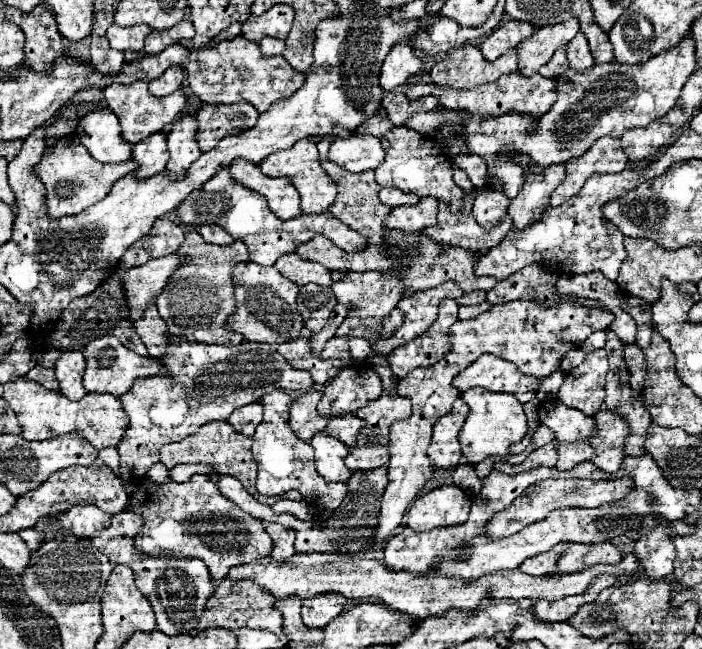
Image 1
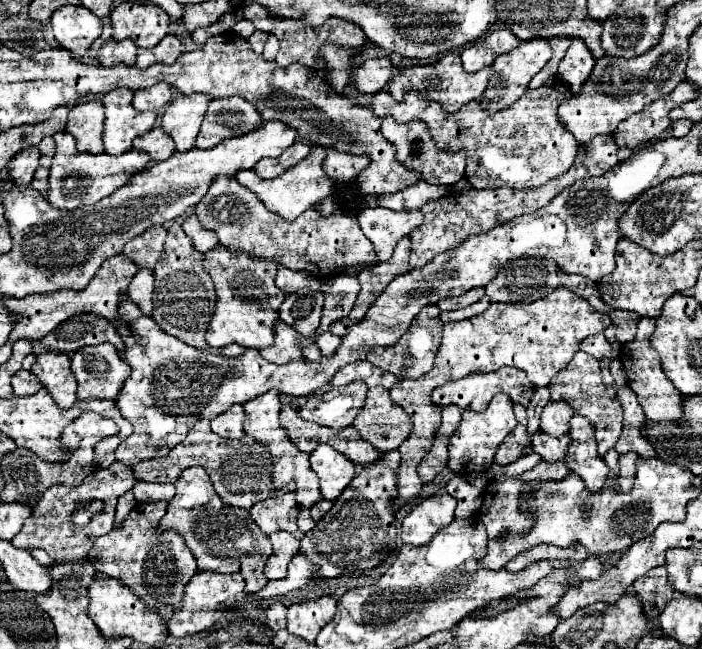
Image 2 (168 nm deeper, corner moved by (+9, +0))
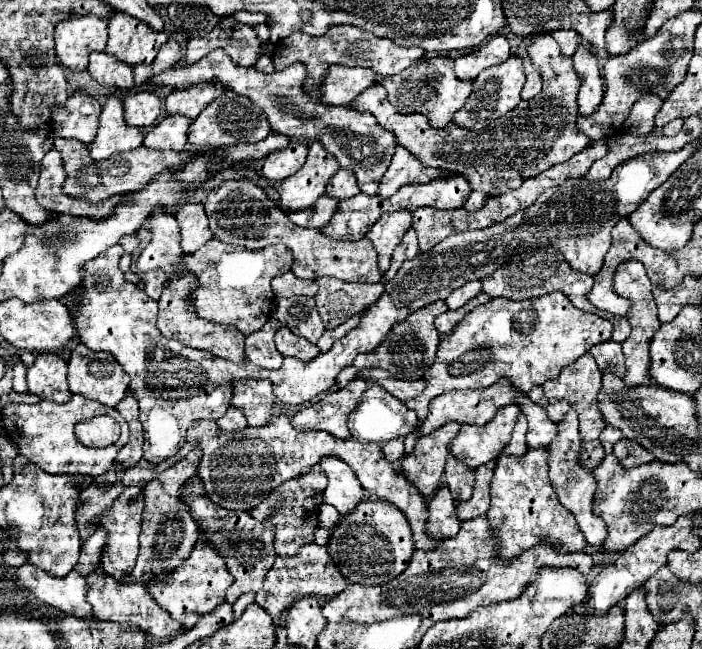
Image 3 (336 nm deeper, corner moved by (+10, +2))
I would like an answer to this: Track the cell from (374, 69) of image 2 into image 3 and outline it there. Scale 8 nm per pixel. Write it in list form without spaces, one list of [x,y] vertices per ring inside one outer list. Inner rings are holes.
[[[332,65],[320,85],[324,105],[350,105],[368,85],[374,85],[374,73],[364,67]]]

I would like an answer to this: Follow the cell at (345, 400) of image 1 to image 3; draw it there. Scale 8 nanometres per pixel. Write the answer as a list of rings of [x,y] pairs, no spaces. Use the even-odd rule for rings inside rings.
[[[356,379],[356,381],[350,381],[346,389],[326,393],[320,401],[300,409],[292,417],[292,427],[316,429],[316,431],[326,431],[338,439],[352,439],[346,427],[346,421],[348,421],[348,415],[356,409],[366,389],[368,389],[368,383],[364,379]]]

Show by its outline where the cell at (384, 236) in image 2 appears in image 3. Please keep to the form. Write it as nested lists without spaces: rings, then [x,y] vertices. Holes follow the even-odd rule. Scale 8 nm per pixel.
[[[400,211],[400,213],[388,213],[388,215],[380,217],[380,221],[376,221],[376,225],[372,225],[372,229],[368,231],[366,237],[376,247],[378,269],[380,269],[382,277],[390,267],[392,251],[402,241],[402,237],[410,229],[410,225],[412,225],[412,213]]]

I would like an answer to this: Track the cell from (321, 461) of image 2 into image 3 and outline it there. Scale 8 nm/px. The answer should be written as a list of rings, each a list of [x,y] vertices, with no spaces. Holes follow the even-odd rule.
[[[324,457],[320,467],[328,477],[328,487],[322,495],[324,503],[334,505],[342,517],[352,513],[364,501],[364,489],[360,489],[352,469],[344,461],[336,461],[336,457]]]

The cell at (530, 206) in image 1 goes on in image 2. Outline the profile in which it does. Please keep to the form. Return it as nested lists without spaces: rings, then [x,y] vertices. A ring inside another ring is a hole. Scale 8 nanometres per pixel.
[[[553,79],[539,89],[527,89],[513,105],[491,115],[477,99],[465,103],[457,113],[447,113],[439,103],[425,99],[417,89],[405,93],[403,101],[397,101],[389,91],[379,91],[373,95],[373,113],[391,115],[399,123],[421,119],[441,147],[449,151],[467,147],[465,175],[473,189],[533,189],[543,187],[573,165],[579,143],[557,119],[557,107],[569,95],[569,87],[561,83],[561,79]]]

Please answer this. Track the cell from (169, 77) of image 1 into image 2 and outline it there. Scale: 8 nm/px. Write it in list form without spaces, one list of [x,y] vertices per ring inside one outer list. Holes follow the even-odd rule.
[[[159,81],[157,85],[153,87],[145,87],[141,91],[135,91],[135,97],[133,97],[133,107],[137,111],[157,111],[161,109],[165,103],[171,101],[171,85],[169,83],[163,83]]]

